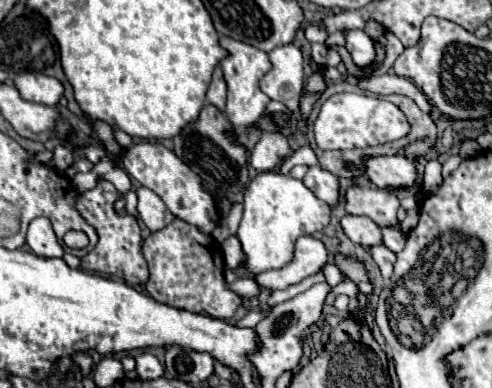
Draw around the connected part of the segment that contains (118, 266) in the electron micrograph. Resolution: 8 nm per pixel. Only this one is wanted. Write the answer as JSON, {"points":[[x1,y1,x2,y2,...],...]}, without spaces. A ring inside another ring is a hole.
{"points":[[100,181,94,189,80,193,76,197,76,209,98,233,96,247,86,257,82,257,80,267,84,271,96,271,102,275,108,273,110,277,120,277,128,285,142,285,148,279,148,267,146,267,146,259,142,257,142,249,140,249,140,241,142,241,140,227,138,227,136,217,116,215,114,211,116,197,118,197,118,191,110,181],[104,183,106,183,106,199,104,199]]}

